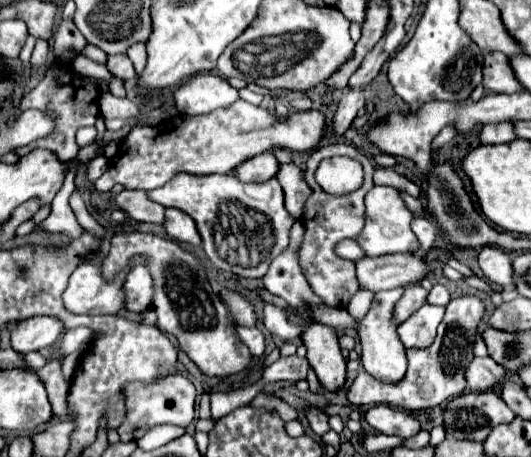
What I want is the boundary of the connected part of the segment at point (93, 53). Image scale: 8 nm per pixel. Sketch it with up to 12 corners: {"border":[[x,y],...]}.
{"border":[[87,44],[81,52],[85,58],[107,64],[107,54]]}

